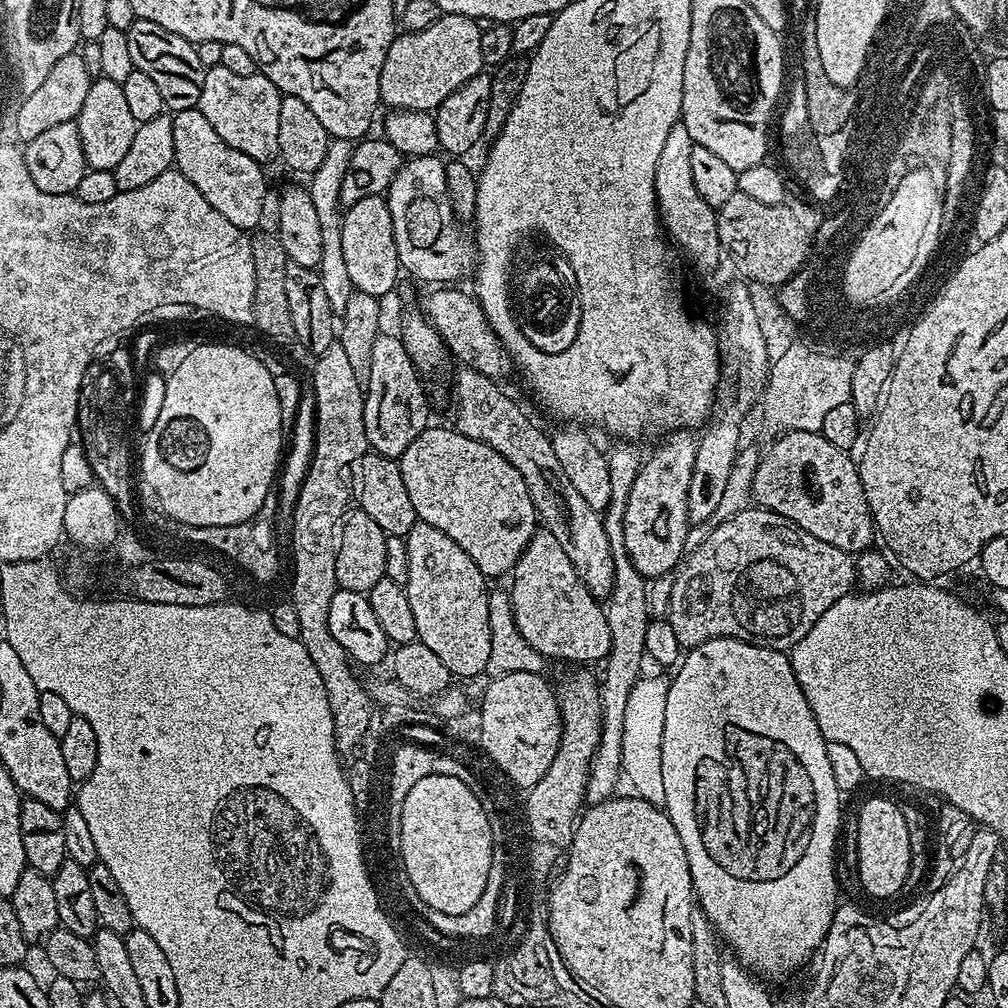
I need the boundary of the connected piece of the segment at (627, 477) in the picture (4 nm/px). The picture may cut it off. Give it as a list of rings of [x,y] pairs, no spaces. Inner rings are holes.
[[[620,442],[613,452],[607,453],[610,466],[610,502],[604,509],[604,529],[610,544],[614,560],[614,586],[606,601],[606,611],[610,622],[610,654],[603,661],[604,680],[599,681],[600,701],[602,702],[602,726],[598,750],[592,759],[586,800],[589,805],[601,804],[617,791],[616,783],[621,783],[622,773],[622,722],[626,718],[626,701],[630,698],[630,690],[642,675],[640,667],[646,664],[644,647],[646,646],[646,626],[650,619],[648,610],[648,588],[645,577],[631,564],[627,550],[623,546],[623,515],[626,511],[627,496],[638,475],[642,456],[635,452],[633,445]]]

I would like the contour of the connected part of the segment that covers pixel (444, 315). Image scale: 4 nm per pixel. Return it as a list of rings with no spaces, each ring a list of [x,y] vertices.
[[[436,286],[424,300],[423,315],[438,330],[442,342],[453,357],[460,359],[459,363],[483,376],[500,378],[507,368],[510,368],[510,357],[500,345],[500,339],[493,334],[488,325],[486,314],[482,314],[480,304],[475,295],[459,292],[456,286]]]

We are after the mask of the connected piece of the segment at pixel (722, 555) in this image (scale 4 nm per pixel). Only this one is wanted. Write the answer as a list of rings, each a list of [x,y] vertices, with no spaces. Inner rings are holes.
[[[749,506],[719,521],[715,527],[697,548],[683,557],[672,576],[666,619],[674,629],[681,649],[696,648],[714,638],[734,638],[754,646],[788,652],[810,634],[810,626],[814,626],[838,598],[853,591],[856,584],[853,553],[838,550],[838,546],[814,538],[814,534],[806,534],[802,526],[782,518],[782,514],[774,514],[769,508]]]

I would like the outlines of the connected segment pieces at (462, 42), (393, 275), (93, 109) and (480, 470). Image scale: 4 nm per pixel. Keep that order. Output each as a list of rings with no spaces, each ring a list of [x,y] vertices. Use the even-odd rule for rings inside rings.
[[[453,12],[441,14],[426,30],[417,32],[401,31],[396,39],[392,41],[389,48],[384,49],[384,61],[382,62],[382,78],[380,79],[380,98],[389,109],[400,109],[402,111],[422,111],[435,113],[436,107],[458,86],[470,82],[485,67],[482,62],[482,38],[481,25],[473,20],[471,16],[459,16]]]
[[[384,196],[358,198],[354,206],[343,209],[342,219],[342,255],[346,261],[346,271],[350,273],[350,282],[355,291],[377,298],[385,298],[396,288],[396,279],[402,276],[398,262],[398,246],[394,246],[394,222],[390,222],[390,206]]]
[[[103,78],[93,79],[86,94],[86,102],[82,102],[82,110],[75,121],[82,138],[85,165],[94,170],[111,172],[118,166],[118,162],[122,162],[126,150],[130,150],[130,142],[134,139],[137,126],[134,114],[130,114],[126,97],[122,94],[122,84]]]
[[[452,426],[425,428],[418,438],[414,438],[414,442],[410,442],[410,446],[406,446],[406,450],[398,457],[398,463],[417,521],[434,526],[434,530],[442,530],[446,538],[454,538],[454,542],[458,542],[458,546],[470,554],[474,566],[482,570],[484,577],[507,577],[533,533],[538,530],[536,507],[534,502],[530,502],[530,490],[526,490],[522,474],[518,474],[518,470],[514,470],[514,466],[510,466],[510,462],[506,462],[498,450],[481,440],[466,438]]]

